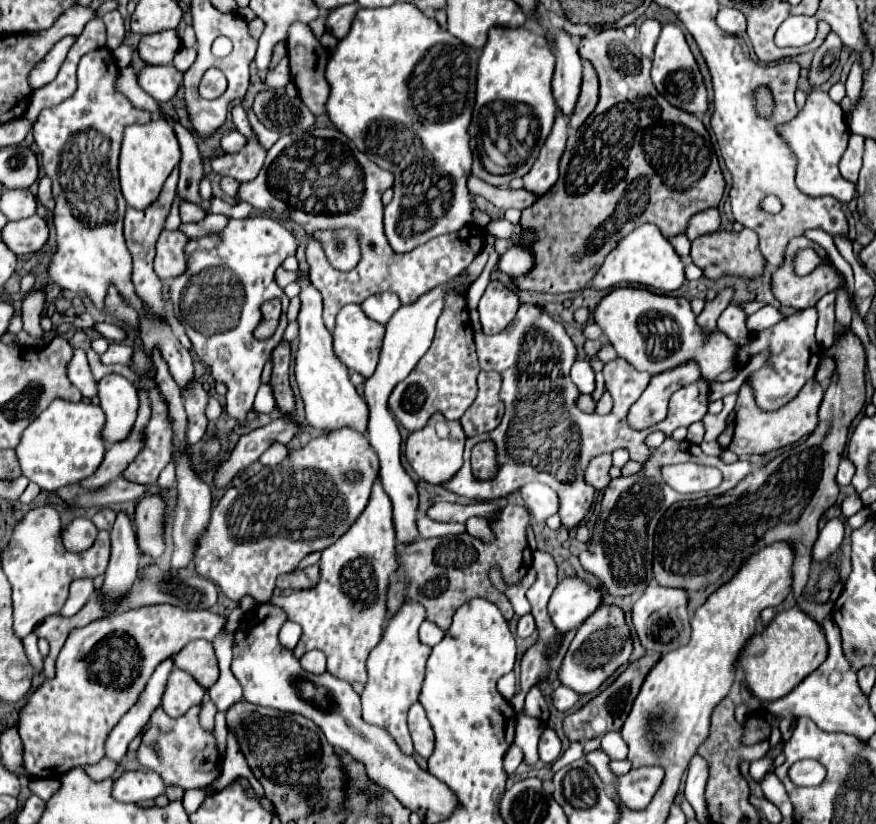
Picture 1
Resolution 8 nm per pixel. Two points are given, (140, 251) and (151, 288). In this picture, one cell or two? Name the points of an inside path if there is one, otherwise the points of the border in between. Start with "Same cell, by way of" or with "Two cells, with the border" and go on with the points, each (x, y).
Same cell, by way of (148, 275)

